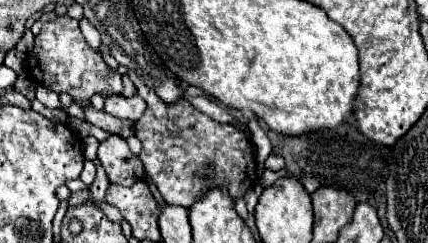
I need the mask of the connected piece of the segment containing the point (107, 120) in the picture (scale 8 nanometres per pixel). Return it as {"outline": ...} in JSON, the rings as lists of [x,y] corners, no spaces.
{"outline":[[[85,107],[85,121],[95,125],[95,127],[101,127],[109,133],[115,133],[115,135],[121,135],[121,137],[131,137],[133,135],[133,123],[131,121],[123,121],[123,119],[117,119],[105,111],[95,111],[89,107]]]}

